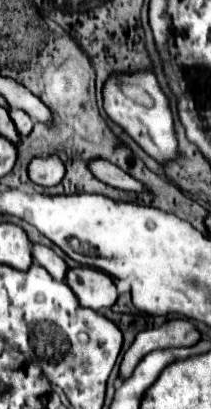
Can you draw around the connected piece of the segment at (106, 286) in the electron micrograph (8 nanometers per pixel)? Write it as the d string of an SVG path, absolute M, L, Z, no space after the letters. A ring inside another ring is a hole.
M87 266L69 268L65 282L67 286L71 286L75 298L79 300L79 306L83 308L91 308L91 310L99 310L103 306L109 308L115 304L119 296L111 276L95 268L87 268Z

